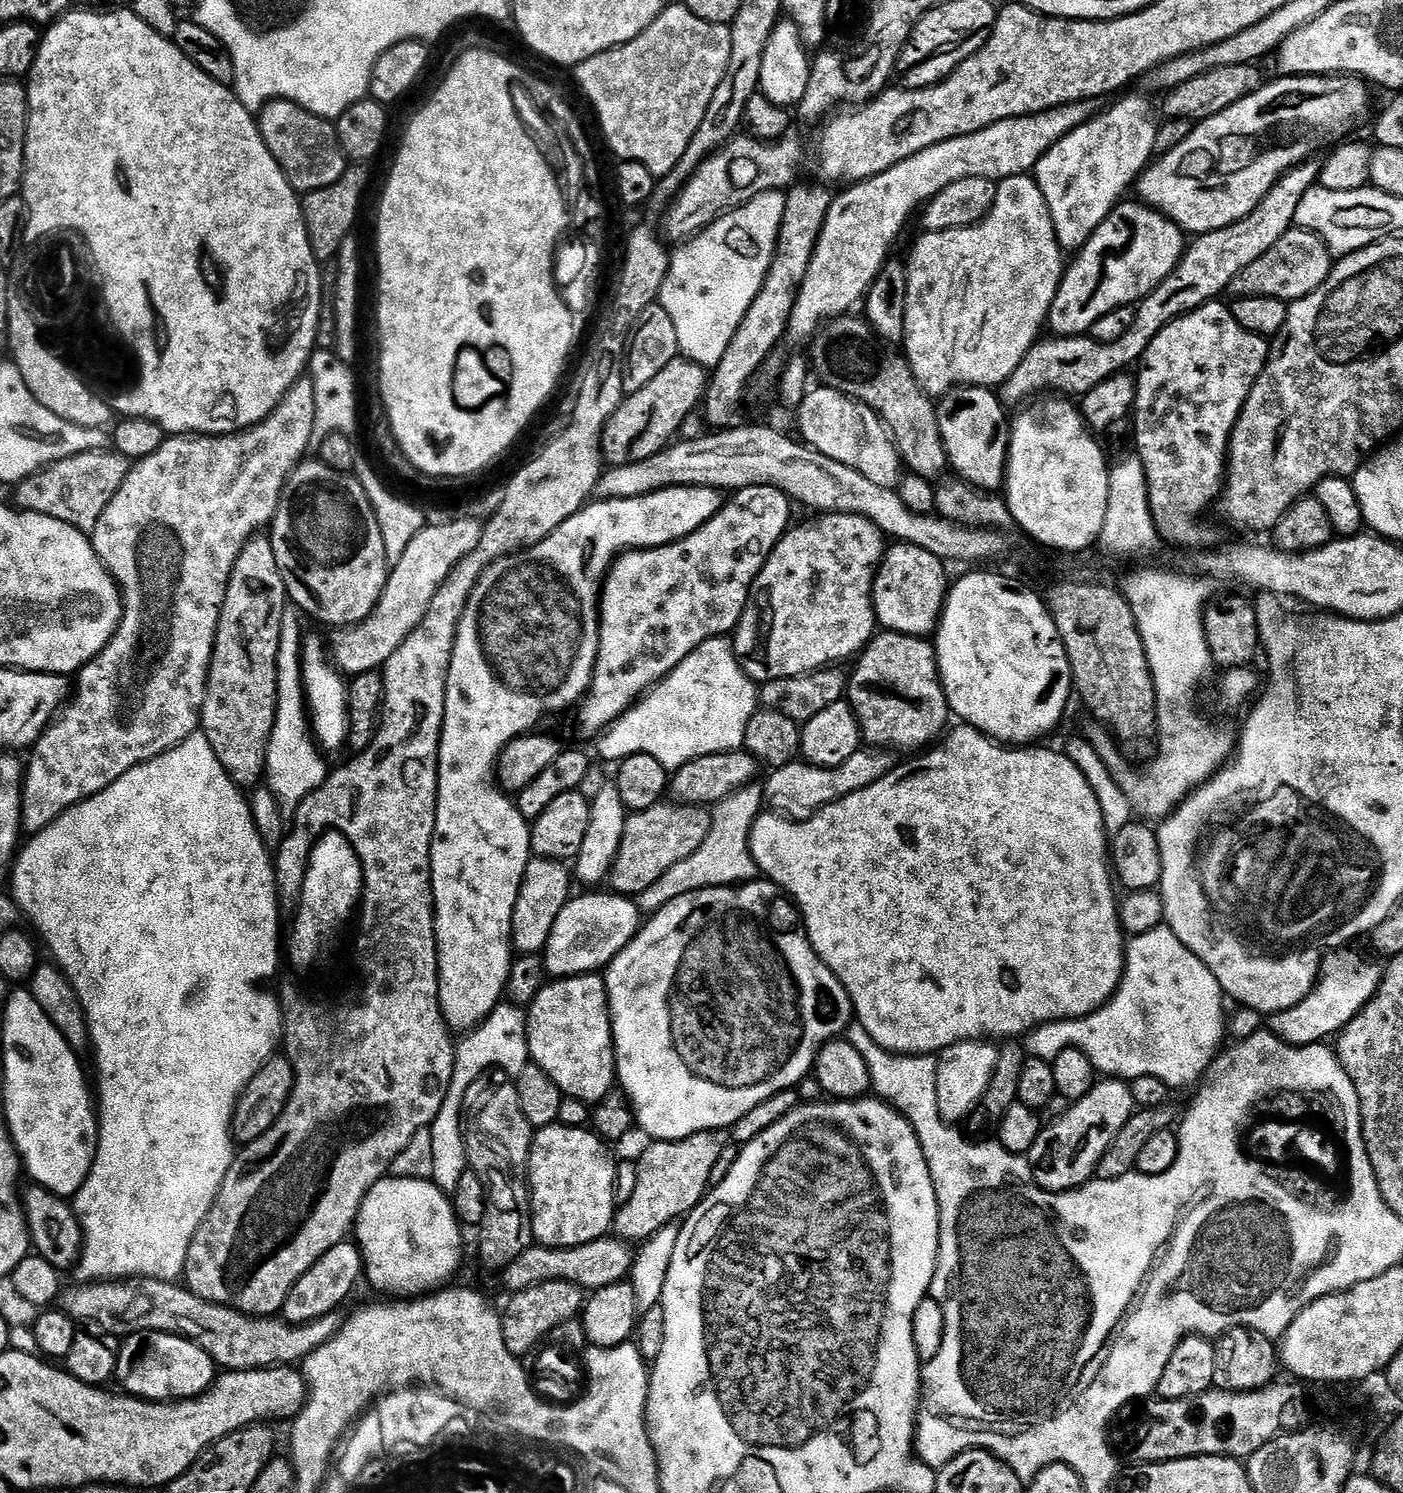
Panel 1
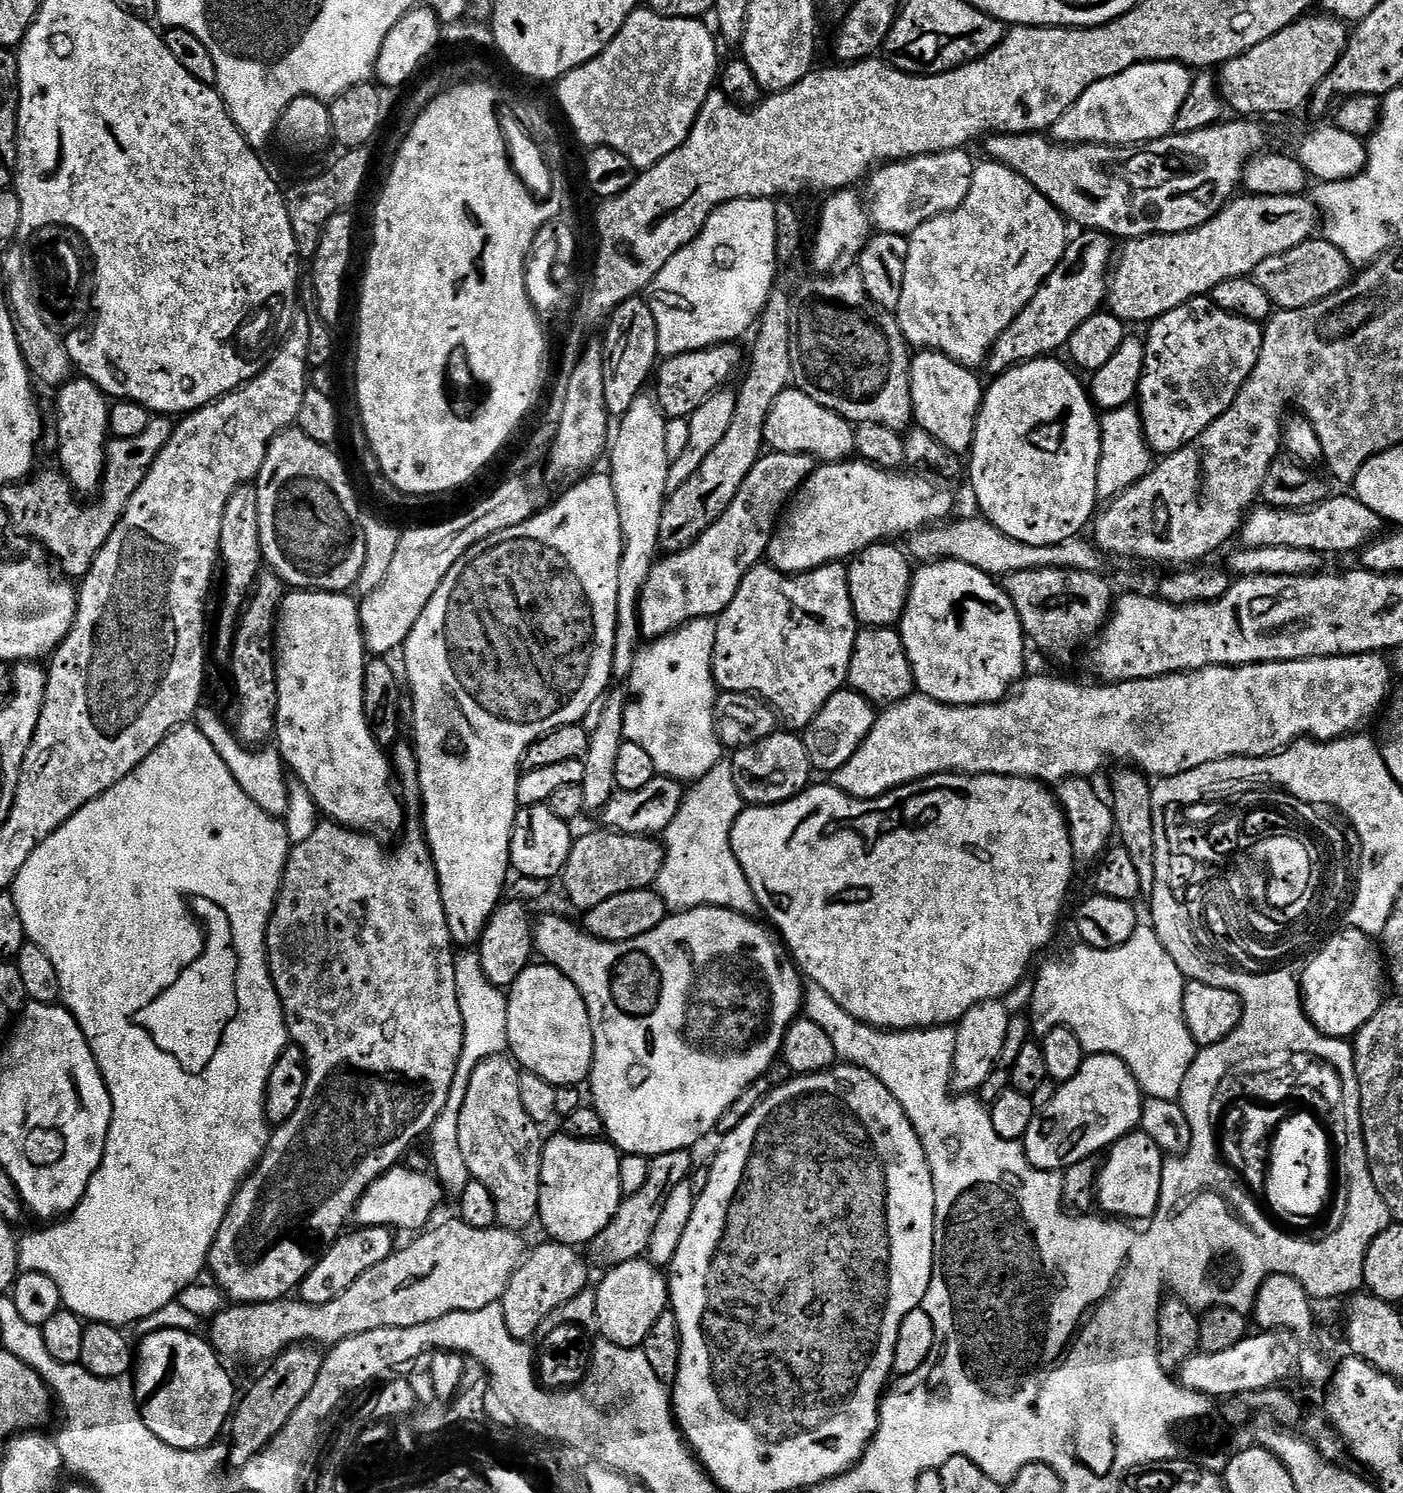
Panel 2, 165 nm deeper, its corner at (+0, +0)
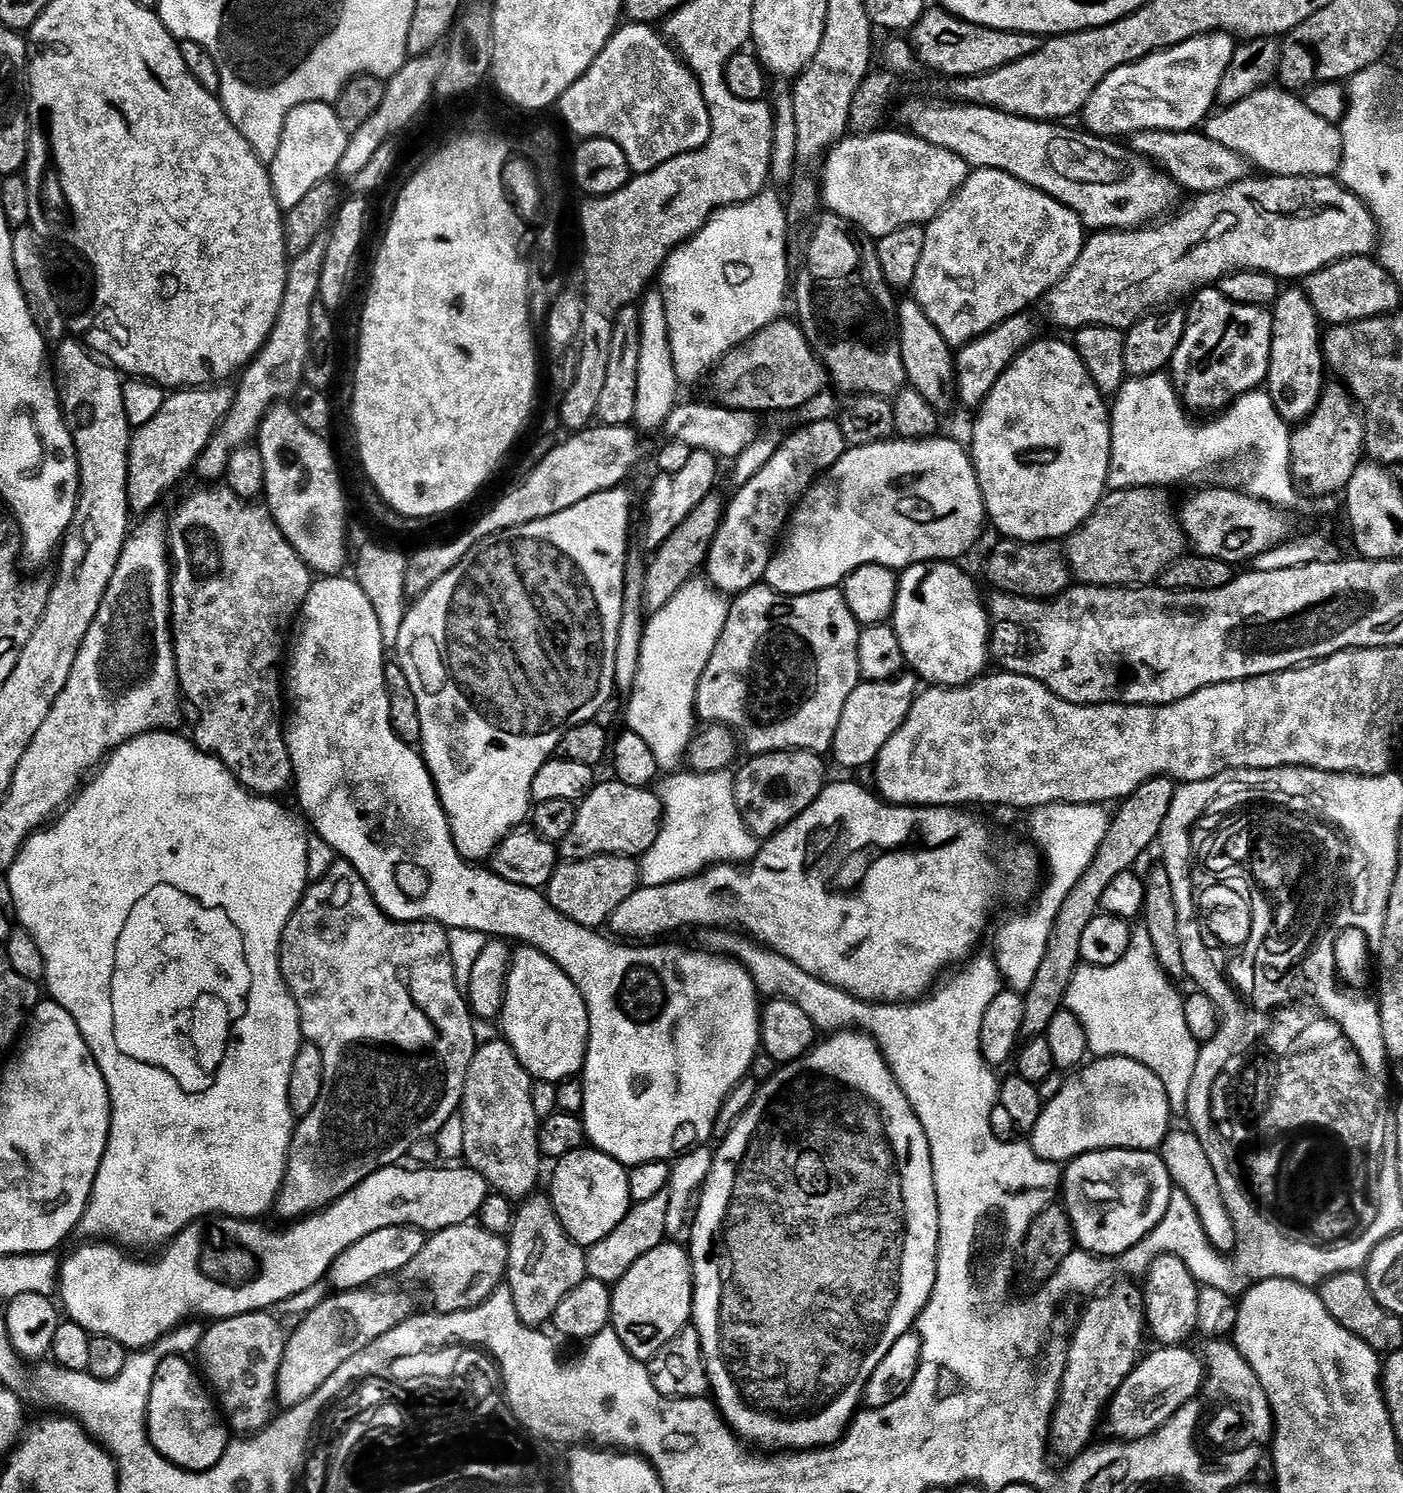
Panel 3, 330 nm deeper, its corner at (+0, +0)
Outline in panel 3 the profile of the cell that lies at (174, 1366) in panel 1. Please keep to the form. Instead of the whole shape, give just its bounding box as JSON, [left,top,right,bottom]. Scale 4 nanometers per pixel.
[148,1354,230,1472]

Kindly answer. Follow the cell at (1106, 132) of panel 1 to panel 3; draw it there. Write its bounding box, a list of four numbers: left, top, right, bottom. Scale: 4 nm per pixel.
[1083,32,1237,138]

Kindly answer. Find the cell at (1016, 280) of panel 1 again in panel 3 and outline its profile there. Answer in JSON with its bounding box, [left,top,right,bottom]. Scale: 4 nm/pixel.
[911,168,1086,350]

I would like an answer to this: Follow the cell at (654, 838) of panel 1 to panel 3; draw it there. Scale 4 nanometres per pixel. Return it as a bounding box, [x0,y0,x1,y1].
[546,856,641,930]

